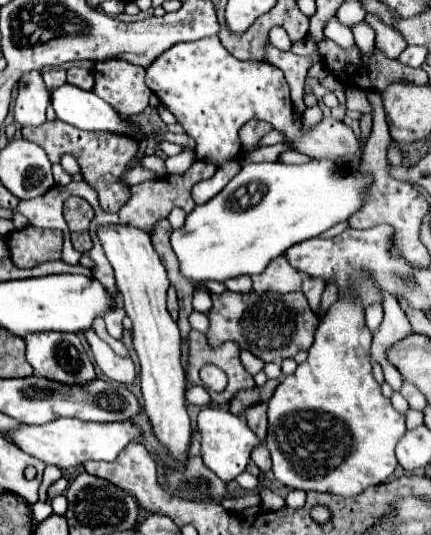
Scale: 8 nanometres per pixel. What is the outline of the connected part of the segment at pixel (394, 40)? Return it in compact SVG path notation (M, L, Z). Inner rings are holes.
M367 17L367 23L375 29L375 35L377 35L375 45L377 45L377 49L385 51L391 59L397 59L401 55L401 51L407 47L403 37L399 37L399 33L395 29L387 27L377 17Z

